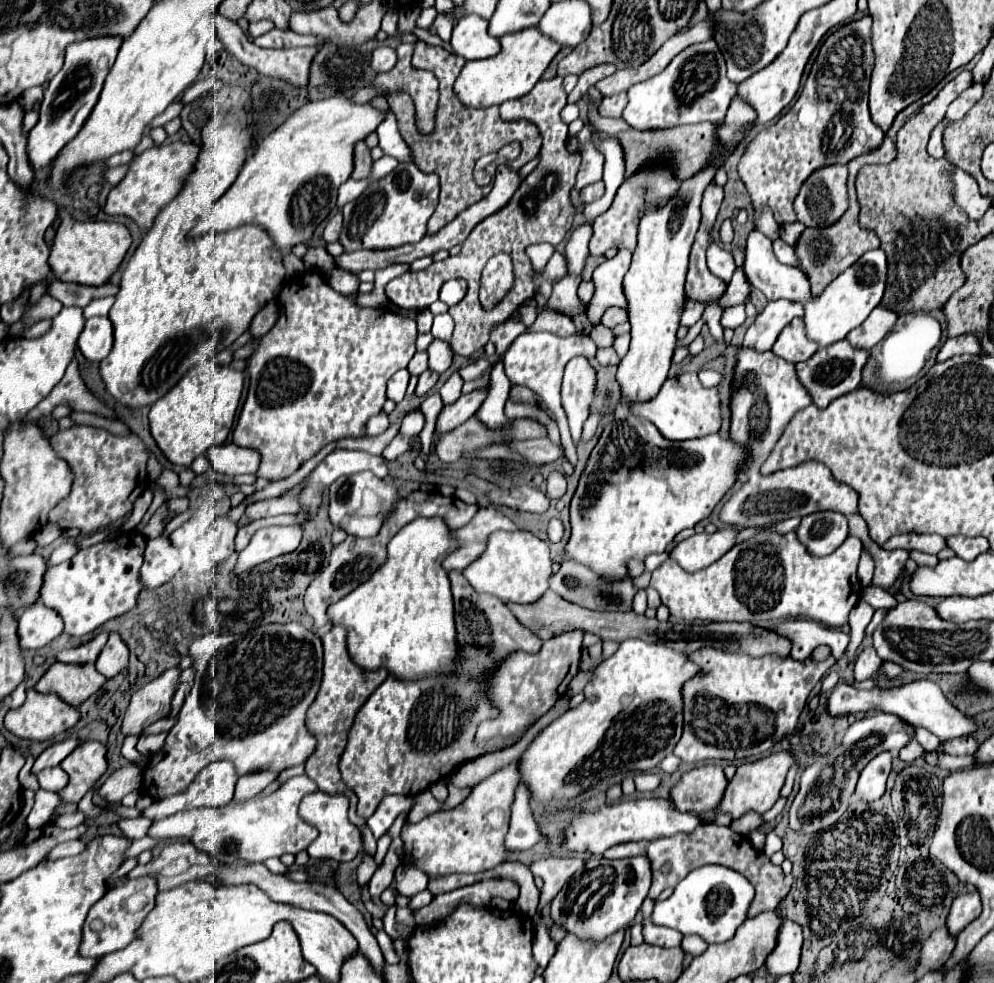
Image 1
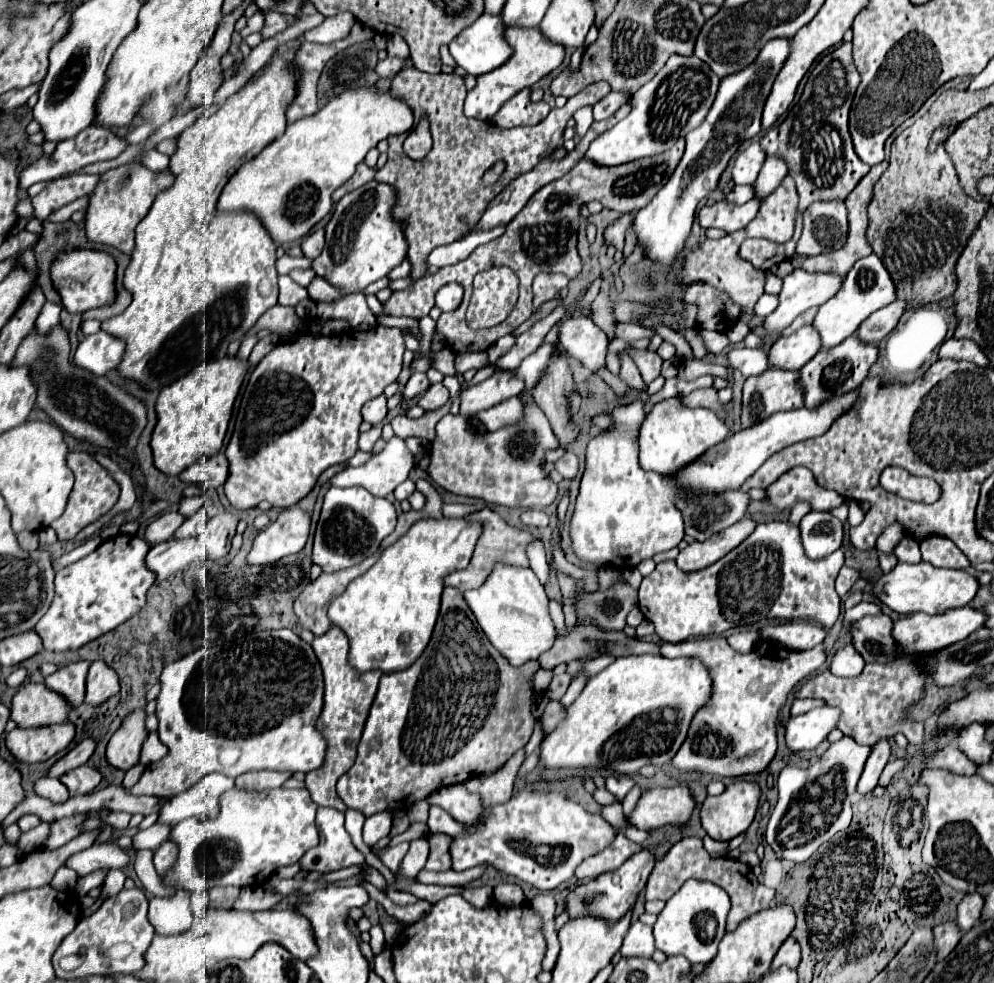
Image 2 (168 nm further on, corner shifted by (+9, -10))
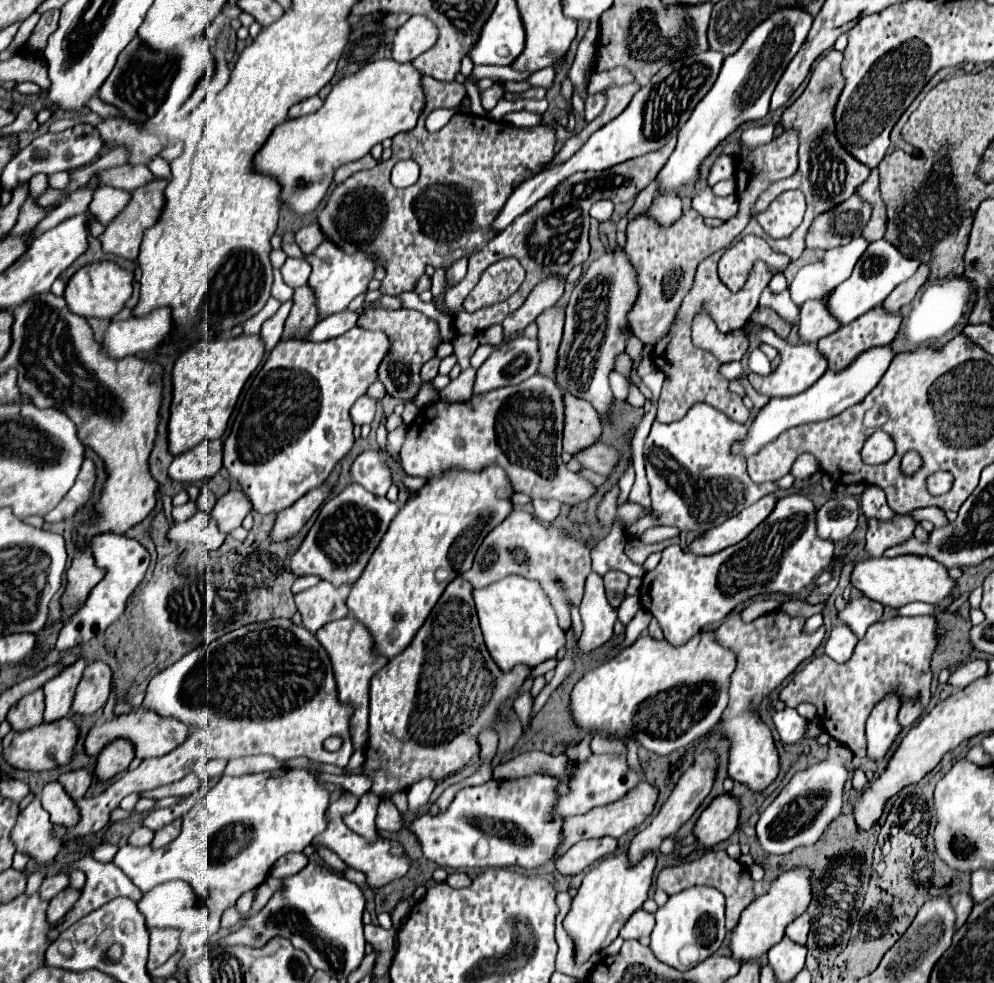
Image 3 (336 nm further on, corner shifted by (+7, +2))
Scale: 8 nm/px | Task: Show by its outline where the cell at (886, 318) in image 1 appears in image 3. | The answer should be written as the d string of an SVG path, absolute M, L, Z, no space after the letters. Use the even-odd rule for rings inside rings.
M921 264L919 270L917 270L907 282L899 284L899 286L885 298L885 302L883 302L881 306L883 306L885 310L889 310L889 312L897 312L901 306L909 304L909 302L915 298L917 290L927 282L927 278L929 278L929 264Z

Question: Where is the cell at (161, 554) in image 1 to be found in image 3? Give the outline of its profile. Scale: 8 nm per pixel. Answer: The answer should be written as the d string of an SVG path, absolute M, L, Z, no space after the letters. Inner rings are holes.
M197 512L185 522L177 522L169 530L169 538L175 542L211 542L213 548L219 548L225 540L225 534L217 528L217 522L207 512Z

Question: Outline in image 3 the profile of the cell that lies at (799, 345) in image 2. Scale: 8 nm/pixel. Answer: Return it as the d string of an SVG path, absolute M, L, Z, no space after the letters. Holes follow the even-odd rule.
M807 300L801 306L799 320L799 336L803 342L817 344L823 336L833 334L839 328L839 320L827 310L825 300Z

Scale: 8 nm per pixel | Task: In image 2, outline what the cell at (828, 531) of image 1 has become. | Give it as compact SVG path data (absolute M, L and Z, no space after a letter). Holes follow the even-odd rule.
M831 512L805 514L799 530L805 554L811 560L825 558L843 544L843 524Z

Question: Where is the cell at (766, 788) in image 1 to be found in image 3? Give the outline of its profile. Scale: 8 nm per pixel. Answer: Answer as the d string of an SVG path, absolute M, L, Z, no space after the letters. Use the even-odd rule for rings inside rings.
M731 794L715 798L699 816L693 826L693 836L699 850L709 850L711 846L727 840L739 824L739 802Z

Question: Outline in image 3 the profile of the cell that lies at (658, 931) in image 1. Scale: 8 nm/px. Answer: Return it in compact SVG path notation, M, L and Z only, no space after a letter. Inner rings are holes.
M639 908L629 920L627 920L627 924L621 928L621 938L623 940L627 940L627 938L641 938L641 936L649 936L651 934L651 930L653 930L653 926L655 926L655 916L653 914L649 914L649 912L645 912L643 908Z

